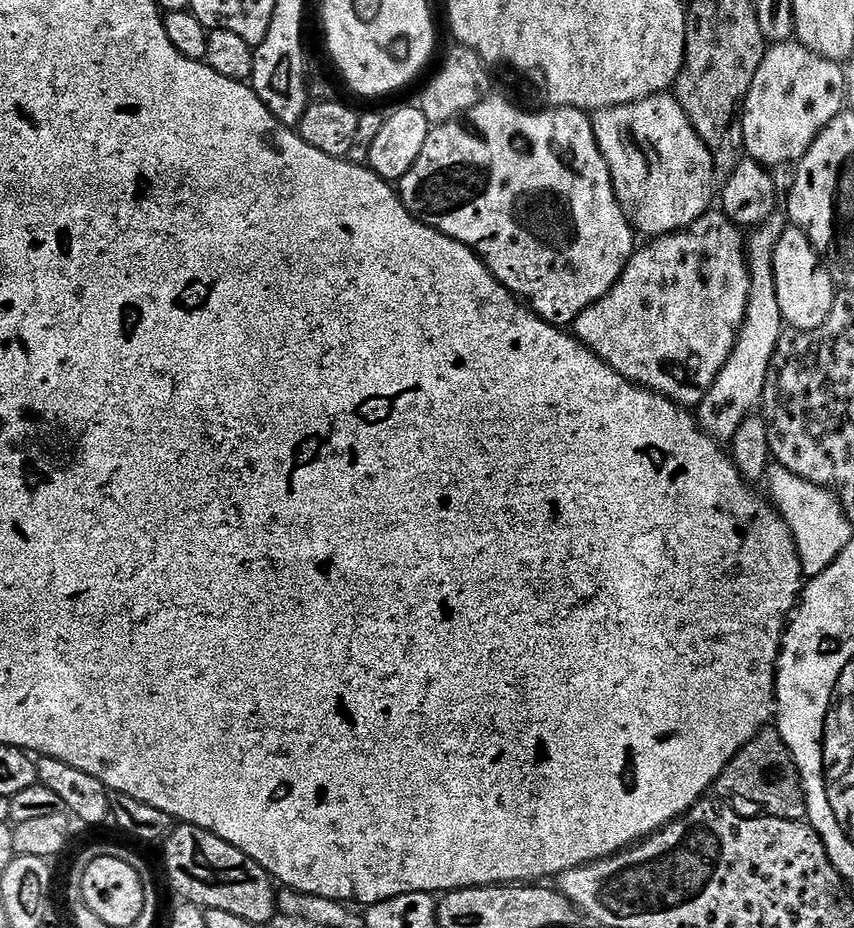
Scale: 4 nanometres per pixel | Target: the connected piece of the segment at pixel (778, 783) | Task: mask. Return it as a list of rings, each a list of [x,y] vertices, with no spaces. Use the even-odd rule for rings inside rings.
[[[768,727],[757,732],[755,738],[739,748],[728,761],[714,785],[715,795],[745,818],[773,816],[803,821],[808,815],[808,806],[804,802],[804,789],[800,783],[800,774],[796,771],[796,763],[780,739],[779,731],[775,727]]]

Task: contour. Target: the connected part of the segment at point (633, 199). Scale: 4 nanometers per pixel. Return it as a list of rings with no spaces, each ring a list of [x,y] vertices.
[[[675,95],[648,96],[637,104],[619,104],[616,108],[603,109],[595,113],[592,128],[596,131],[600,152],[608,163],[612,185],[620,200],[620,209],[633,229],[640,231],[641,228],[642,231],[649,232],[649,237],[659,238],[687,228],[709,211],[714,156],[708,145],[700,139]]]

